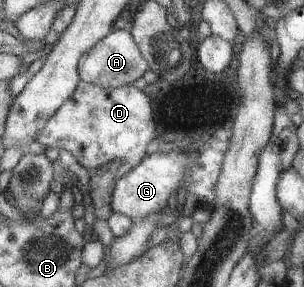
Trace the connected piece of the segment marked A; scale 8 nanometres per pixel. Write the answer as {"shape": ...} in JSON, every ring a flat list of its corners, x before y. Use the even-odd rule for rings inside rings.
{"shape":[[128,29,115,30,97,41,89,51,83,53,77,65,79,80,97,85,101,88,119,88,132,84,141,78,148,69,147,63,141,57]]}

